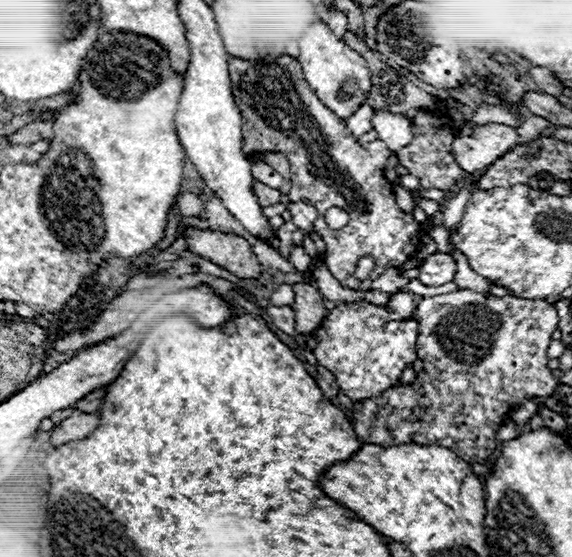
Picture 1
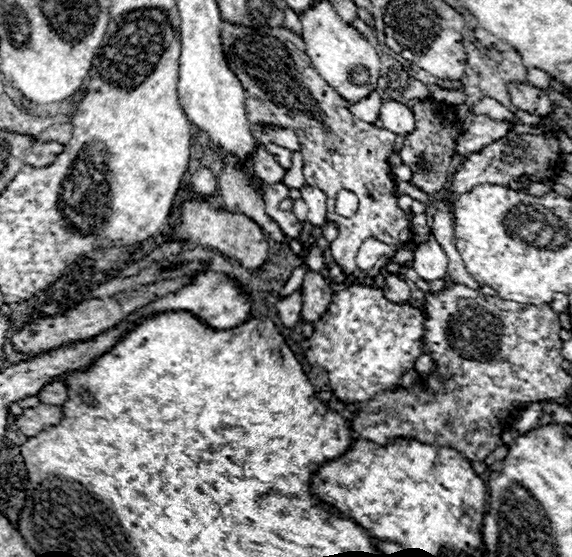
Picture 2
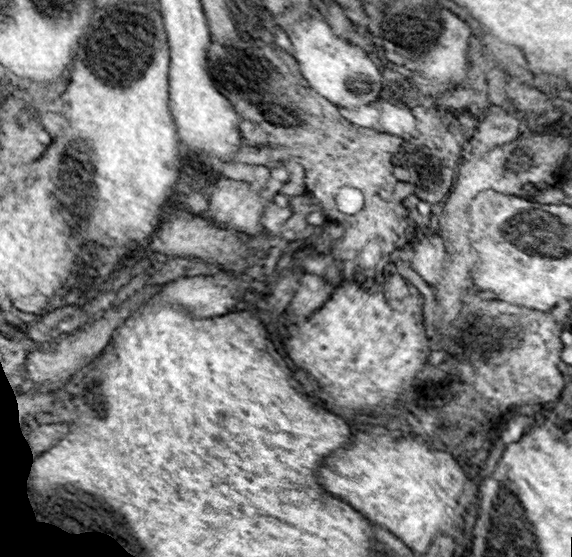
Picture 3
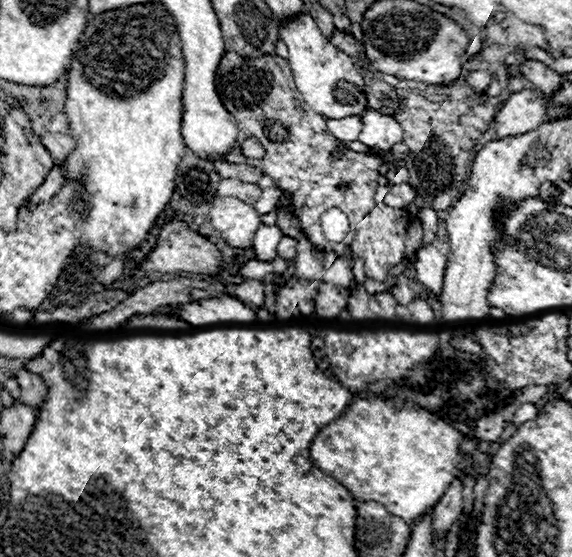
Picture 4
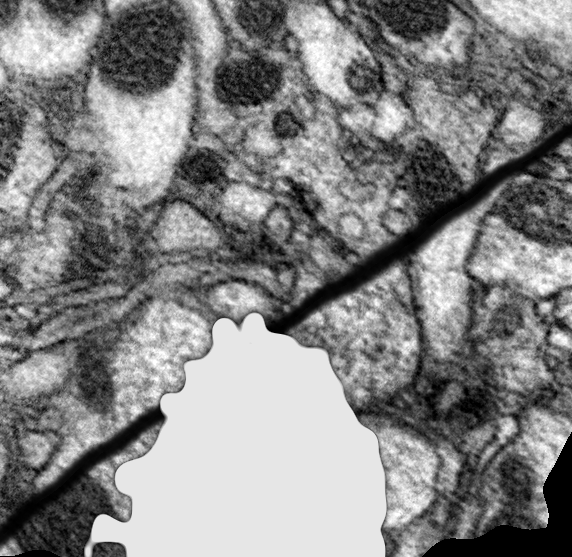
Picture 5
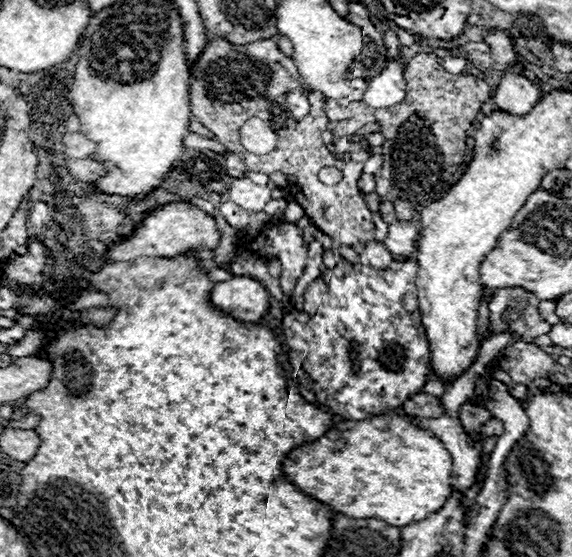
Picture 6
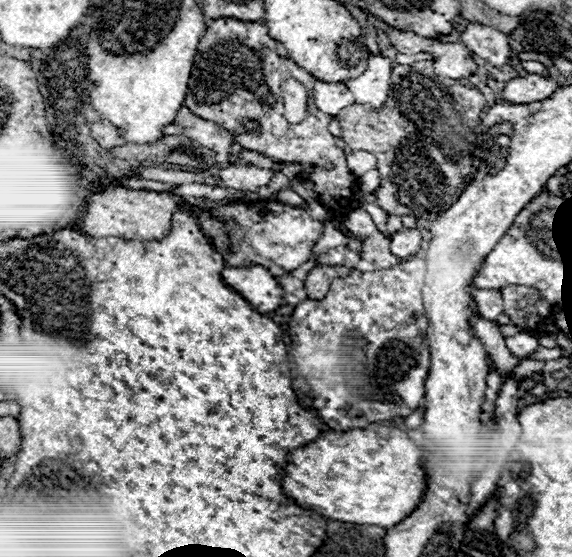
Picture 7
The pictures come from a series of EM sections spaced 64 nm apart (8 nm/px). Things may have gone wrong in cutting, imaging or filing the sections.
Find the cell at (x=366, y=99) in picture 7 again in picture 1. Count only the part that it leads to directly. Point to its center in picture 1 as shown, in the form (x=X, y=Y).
(x=395, y=130)

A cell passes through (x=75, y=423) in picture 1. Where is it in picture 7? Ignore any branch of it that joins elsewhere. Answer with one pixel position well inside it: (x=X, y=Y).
(x=5, y=432)

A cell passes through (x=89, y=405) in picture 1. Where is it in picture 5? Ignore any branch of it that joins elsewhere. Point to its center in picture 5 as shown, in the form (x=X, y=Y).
(x=49, y=421)

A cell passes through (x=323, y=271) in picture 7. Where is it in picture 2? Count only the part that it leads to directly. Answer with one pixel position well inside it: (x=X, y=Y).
(x=318, y=295)

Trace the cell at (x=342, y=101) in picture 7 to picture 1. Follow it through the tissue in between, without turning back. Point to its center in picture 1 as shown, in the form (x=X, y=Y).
(x=360, y=122)

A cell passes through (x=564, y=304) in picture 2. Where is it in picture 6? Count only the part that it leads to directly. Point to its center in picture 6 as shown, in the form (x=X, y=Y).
(x=548, y=309)

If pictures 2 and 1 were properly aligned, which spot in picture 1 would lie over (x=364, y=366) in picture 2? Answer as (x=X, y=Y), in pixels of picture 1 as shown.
(x=367, y=373)

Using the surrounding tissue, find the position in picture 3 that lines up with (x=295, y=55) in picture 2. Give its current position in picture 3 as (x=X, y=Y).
(x=290, y=77)

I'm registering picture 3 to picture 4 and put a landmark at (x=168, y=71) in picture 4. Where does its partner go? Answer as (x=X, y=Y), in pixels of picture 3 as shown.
(x=156, y=54)

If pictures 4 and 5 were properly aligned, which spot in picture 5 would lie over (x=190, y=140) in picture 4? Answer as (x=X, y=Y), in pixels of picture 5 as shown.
(x=198, y=134)

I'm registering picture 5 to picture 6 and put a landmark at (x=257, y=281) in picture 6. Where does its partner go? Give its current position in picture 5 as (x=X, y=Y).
(x=264, y=286)

